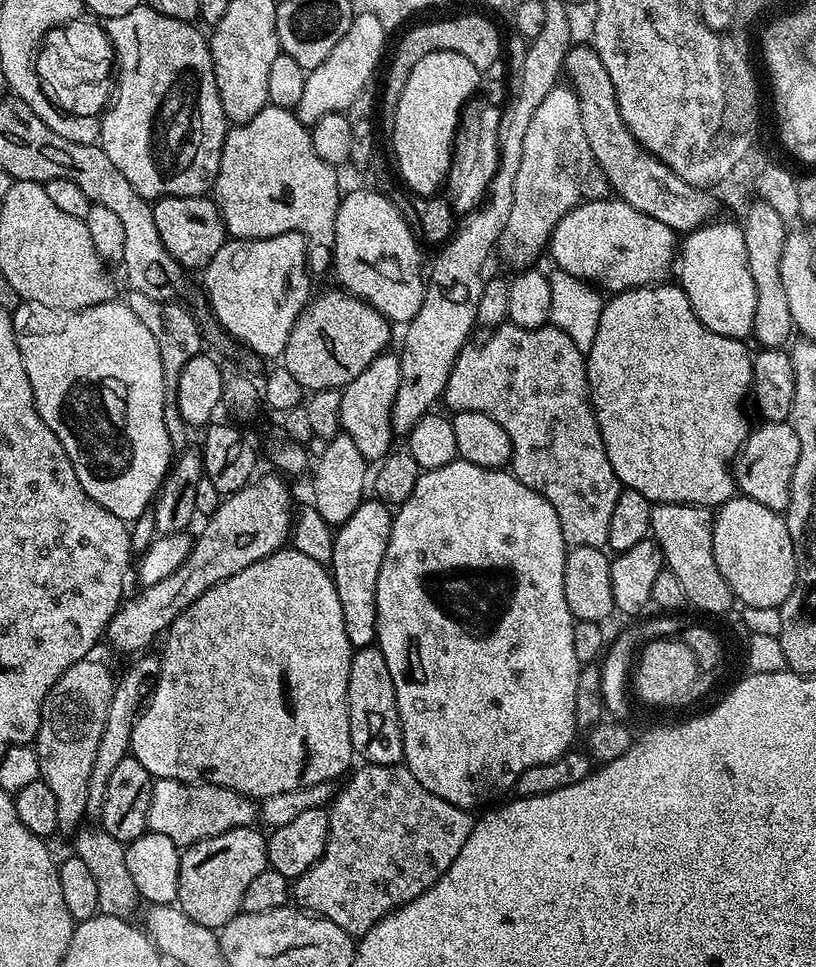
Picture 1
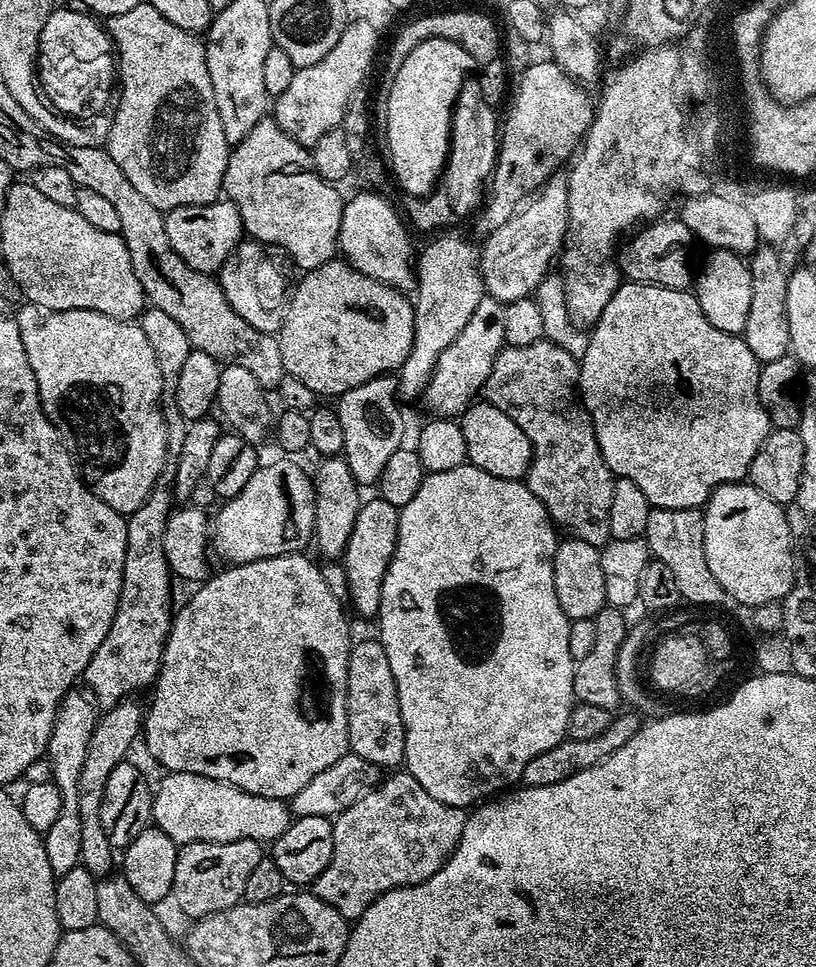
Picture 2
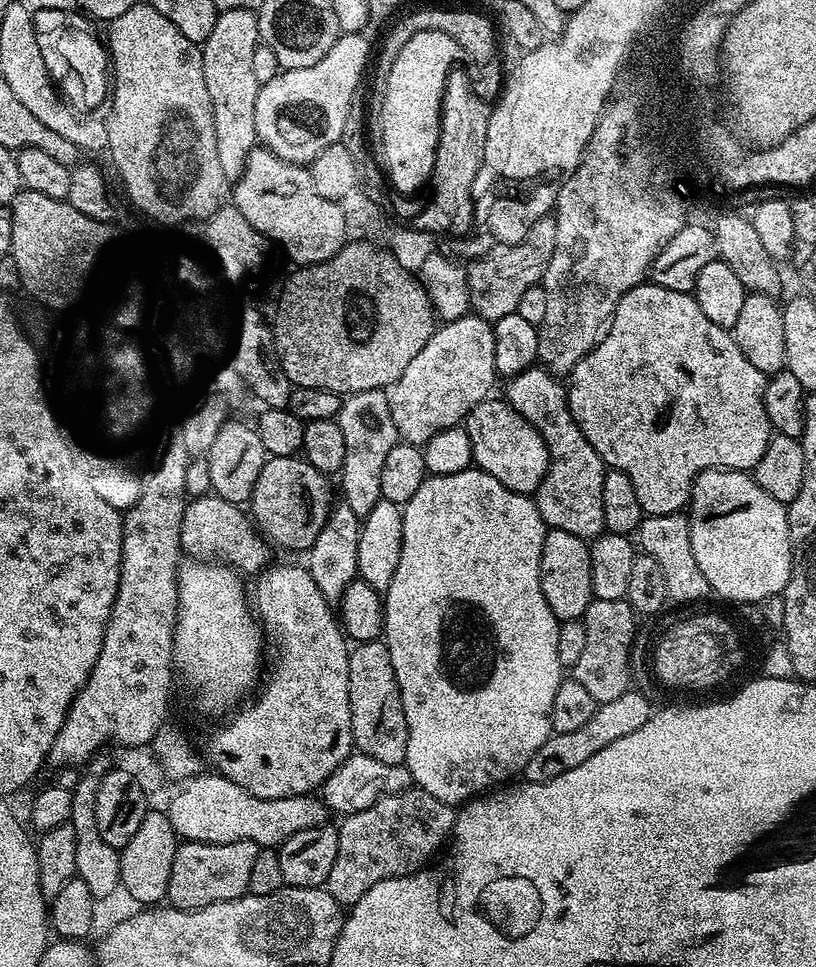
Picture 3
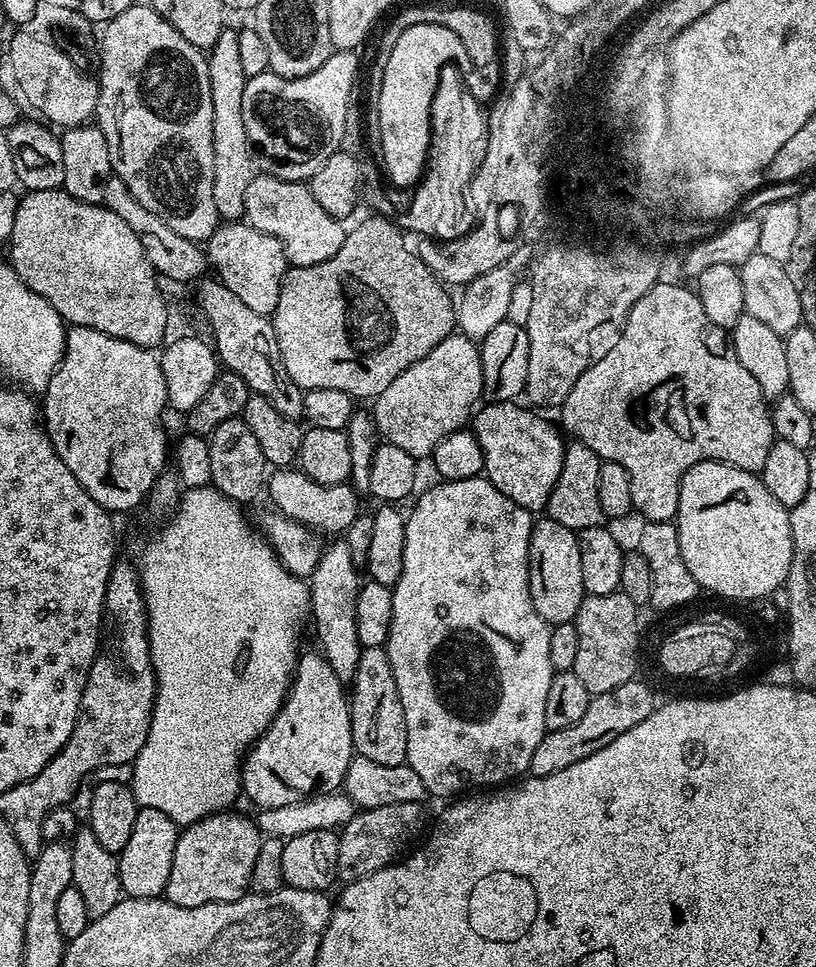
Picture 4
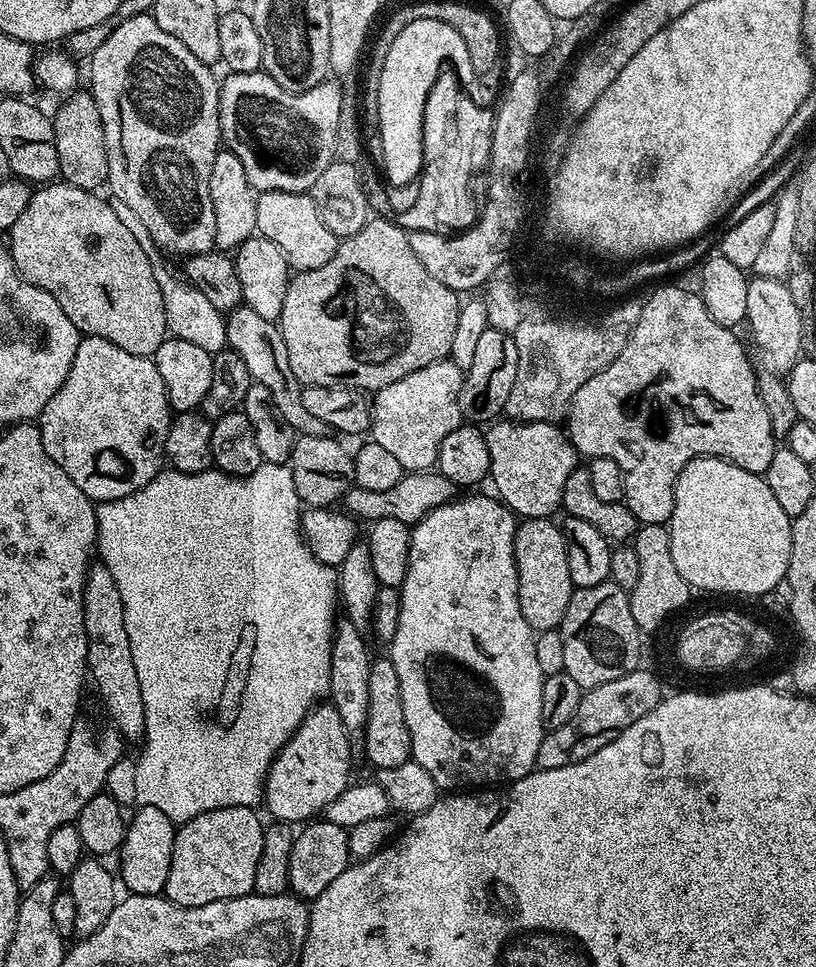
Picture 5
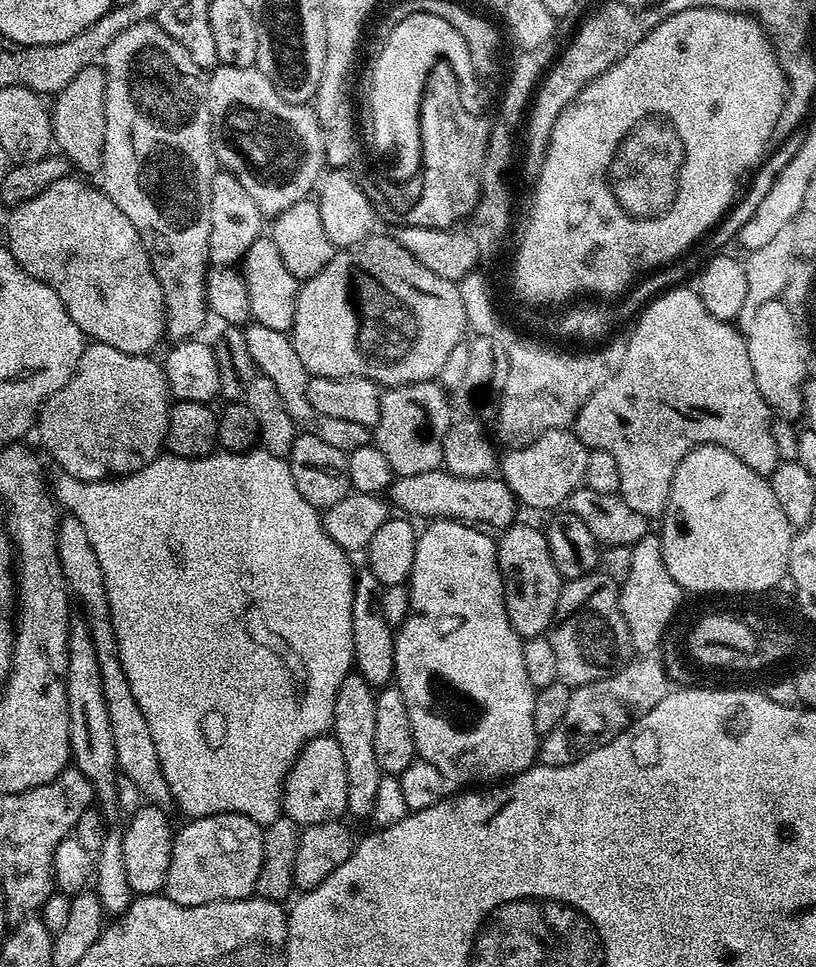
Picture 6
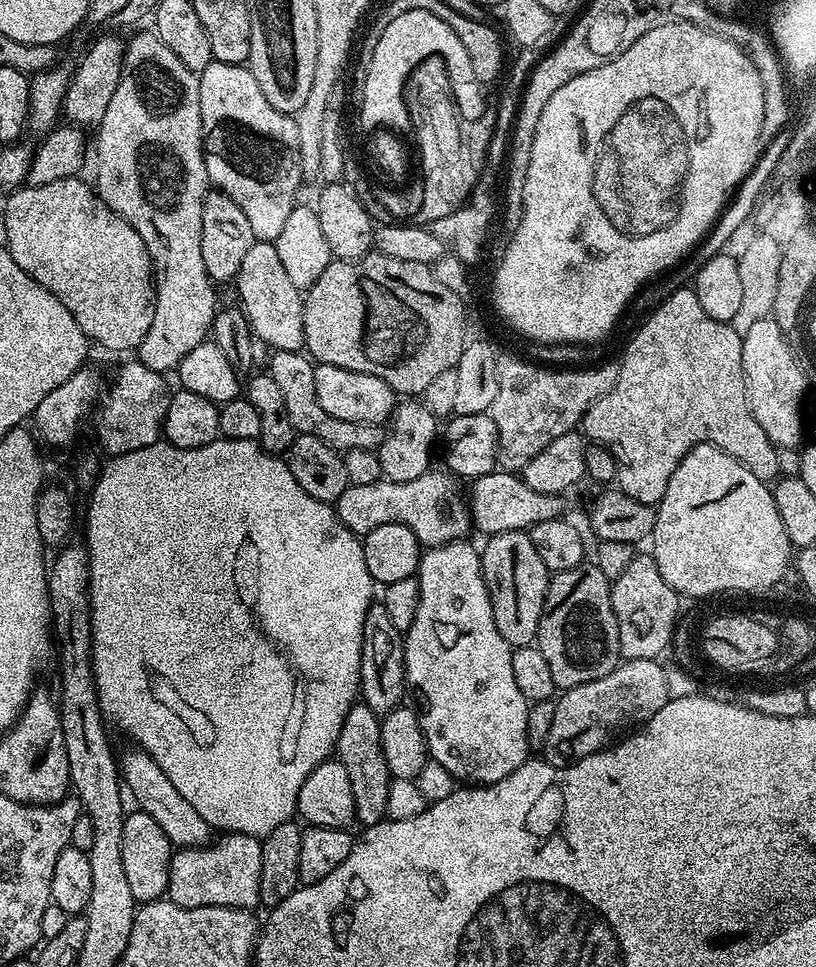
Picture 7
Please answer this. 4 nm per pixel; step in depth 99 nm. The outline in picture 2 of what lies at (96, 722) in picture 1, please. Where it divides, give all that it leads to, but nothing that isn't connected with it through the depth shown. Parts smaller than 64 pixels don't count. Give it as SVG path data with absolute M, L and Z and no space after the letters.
M73 690L67 692L62 698L62 702L56 711L56 721L52 727L46 753L46 759L52 765L51 781L58 786L58 790L62 794L62 814L58 814L54 826L50 826L50 830L43 833L46 858L50 858L50 870L55 877L66 874L66 870L77 867L82 854L82 818L78 814L78 778L82 774L82 761L86 758L86 746L90 746L90 734L94 734L94 726L98 719L98 708L83 691L81 692Z

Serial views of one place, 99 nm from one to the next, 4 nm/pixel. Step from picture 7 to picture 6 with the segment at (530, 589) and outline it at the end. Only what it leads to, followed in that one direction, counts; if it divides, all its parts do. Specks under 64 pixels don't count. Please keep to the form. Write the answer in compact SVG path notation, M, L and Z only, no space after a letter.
M513 523L511 528L505 528L499 533L496 545L498 570L504 583L504 605L510 618L510 626L521 638L542 636L552 627L552 619L558 606L558 598L562 587L560 571L554 566L554 558L550 558L550 546L546 542L543 531L532 524Z

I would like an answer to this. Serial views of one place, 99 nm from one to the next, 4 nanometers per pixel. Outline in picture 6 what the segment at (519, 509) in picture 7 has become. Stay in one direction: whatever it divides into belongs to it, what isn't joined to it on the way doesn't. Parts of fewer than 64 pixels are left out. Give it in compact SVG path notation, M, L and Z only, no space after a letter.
M437 470L427 472L426 474L396 476L392 481L392 485L387 490L386 499L395 511L396 508L400 511L397 513L403 514L408 518L425 516L425 521L428 522L437 518L441 520L459 520L473 526L487 526L489 529L496 528L495 530L503 530L511 528L517 519L516 508L518 509L518 501L516 495L512 493L510 486L506 486L504 480L497 478L495 475L462 478L461 476L455 476L455 474L447 470Z

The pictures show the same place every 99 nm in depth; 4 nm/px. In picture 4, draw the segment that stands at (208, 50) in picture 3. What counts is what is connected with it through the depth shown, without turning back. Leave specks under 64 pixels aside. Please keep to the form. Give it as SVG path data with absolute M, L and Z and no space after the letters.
M225 30L206 56L210 102L214 102L214 206L224 222L236 222L245 215L246 186L258 174L254 149L246 138L246 126L242 126L242 90L248 77L242 70L242 62L238 62L236 37L235 31Z

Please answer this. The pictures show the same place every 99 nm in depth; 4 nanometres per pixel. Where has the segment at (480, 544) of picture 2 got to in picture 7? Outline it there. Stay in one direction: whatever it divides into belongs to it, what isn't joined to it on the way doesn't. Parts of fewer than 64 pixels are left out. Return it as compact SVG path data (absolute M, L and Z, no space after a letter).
M456 540L453 544L443 544L437 548L428 548L420 557L418 579L420 581L418 610L414 614L414 622L404 633L404 674L411 691L413 688L420 695L421 702L424 703L424 709L421 707L418 715L428 743L428 755L431 759L442 762L442 766L446 766L446 770L450 770L450 774L455 776L457 781L467 782L472 786L493 784L506 778L506 774L514 774L514 770L518 770L518 766L522 766L524 761L529 759L526 718L530 701L524 697L522 690L518 690L518 682L514 682L514 666L512 665L514 649L506 642L506 638L502 638L502 634L498 634L498 626L494 626L494 610L490 606L488 587L482 575L480 552L472 549L464 540Z

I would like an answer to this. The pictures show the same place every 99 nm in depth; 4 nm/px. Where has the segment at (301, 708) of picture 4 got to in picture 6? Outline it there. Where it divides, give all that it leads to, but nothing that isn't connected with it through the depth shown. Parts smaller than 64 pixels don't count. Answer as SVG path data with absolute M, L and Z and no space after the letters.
M335 735L315 736L298 754L284 779L283 815L289 816L295 824L307 826L340 820L347 811L346 762L342 758L342 746L338 746Z

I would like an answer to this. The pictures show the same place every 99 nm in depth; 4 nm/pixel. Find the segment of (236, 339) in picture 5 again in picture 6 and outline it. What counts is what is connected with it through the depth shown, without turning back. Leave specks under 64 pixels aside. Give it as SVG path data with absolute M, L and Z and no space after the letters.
M252 322L244 328L244 337L246 350L250 350L250 358L256 364L257 373L270 378L270 382L274 382L278 395L282 397L282 402L286 405L286 414L290 414L290 418L307 435L322 438L322 442L346 454L358 450L358 446L369 444L370 429L366 426L358 426L358 422L345 422L342 418L326 418L326 414L318 414L318 410L310 406L310 398L306 398L309 374L306 366L302 366L302 358L298 358L298 350L294 350L289 333L270 330L270 326Z

